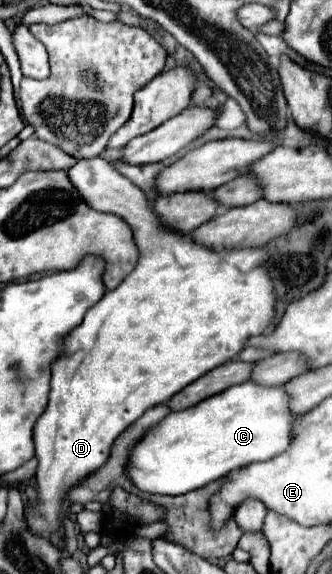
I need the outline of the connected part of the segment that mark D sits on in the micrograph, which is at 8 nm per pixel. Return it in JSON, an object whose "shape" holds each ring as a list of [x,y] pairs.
{"shape":[[[97,156],[97,158],[89,158],[89,160],[79,160],[71,170],[69,170],[69,178],[73,182],[73,186],[81,192],[81,196],[85,198],[85,202],[89,202],[89,206],[93,206],[95,210],[99,212],[111,212],[111,214],[117,214],[121,218],[125,218],[125,222],[133,228],[133,234],[135,234],[135,242],[139,246],[139,240],[141,240],[141,248],[139,248],[139,262],[137,262],[137,268],[111,292],[105,292],[105,296],[87,310],[85,314],[85,320],[81,322],[81,326],[77,326],[67,338],[65,338],[65,356],[59,356],[57,362],[53,362],[53,378],[51,378],[51,392],[49,392],[49,404],[45,408],[45,412],[41,414],[41,418],[37,420],[35,424],[35,450],[37,450],[37,460],[39,460],[39,466],[37,466],[37,474],[39,474],[39,482],[37,482],[37,502],[31,504],[29,502],[29,508],[25,512],[25,524],[29,528],[29,532],[33,534],[53,534],[59,530],[61,526],[61,506],[67,498],[67,492],[77,486],[77,482],[83,482],[89,474],[93,474],[93,470],[99,470],[107,460],[109,460],[109,454],[111,454],[111,446],[113,442],[117,440],[117,436],[127,428],[131,426],[137,418],[143,416],[145,410],[157,406],[157,404],[163,404],[167,402],[169,398],[173,398],[173,394],[177,394],[179,390],[183,390],[187,384],[195,382],[197,378],[201,378],[203,374],[207,374],[209,370],[233,360],[245,346],[245,342],[251,338],[251,336],[259,336],[265,332],[265,328],[271,324],[271,320],[275,318],[275,302],[277,302],[277,294],[273,290],[273,280],[269,276],[269,270],[267,270],[267,260],[269,260],[269,252],[265,248],[241,248],[241,250],[213,250],[209,246],[203,246],[199,242],[195,242],[193,238],[189,238],[187,234],[181,234],[181,232],[175,232],[171,228],[167,228],[167,224],[163,224],[163,220],[155,214],[155,210],[149,206],[149,200],[145,196],[145,192],[135,186],[133,182],[129,182],[129,178],[125,178],[123,174],[119,174],[115,170],[115,166],[111,162],[107,162],[105,158]]]}

